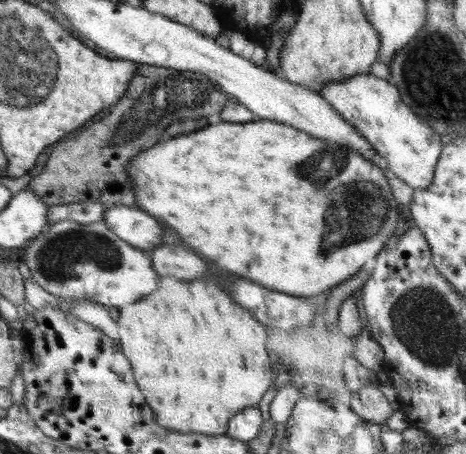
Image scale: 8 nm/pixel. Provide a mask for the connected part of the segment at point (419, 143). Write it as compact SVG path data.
M372 73L356 74L342 82L328 82L319 94L362 134L362 139L376 155L386 159L388 170L394 177L414 190L430 187L443 150L443 134L431 129L402 102L400 92L393 83Z

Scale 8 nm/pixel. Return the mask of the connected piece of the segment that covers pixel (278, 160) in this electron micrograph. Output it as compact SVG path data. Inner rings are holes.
M216 118L213 119L212 123L200 128L200 130L190 132L190 134L182 134L182 136L168 140L162 139L130 162L129 176L131 177L130 182L133 182L133 188L136 190L135 200L138 205L136 208L150 214L156 220L160 220L161 224L166 224L172 230L176 230L178 236L188 246L192 246L196 250L196 254L208 258L210 262L218 264L220 268L226 268L228 272L250 278L265 288L296 296L320 294L324 290L340 286L356 275L365 262L368 262L370 258L376 258L382 248L388 244L388 240L394 236L396 223L399 221L401 212L406 212L392 195L389 180L387 180L384 171L373 162L363 158L356 150L320 138L312 138L310 134L298 130L294 126L266 119L232 123L222 122ZM332 234L342 234L342 244L330 242Z

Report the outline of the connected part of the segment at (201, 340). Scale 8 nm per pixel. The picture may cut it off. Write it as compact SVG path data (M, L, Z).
M160 277L158 290L119 309L118 340L133 366L134 378L150 402L154 421L178 434L226 435L226 426L245 408L258 406L273 383L273 371L266 350L266 326L230 298L214 280L178 282Z

